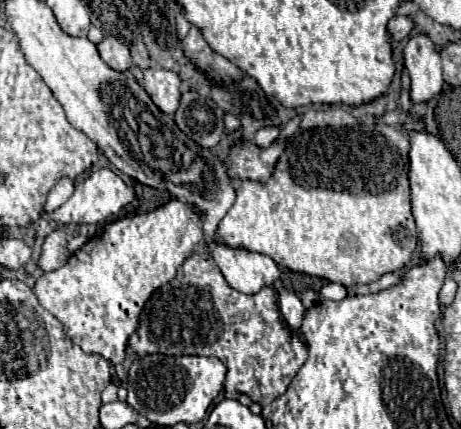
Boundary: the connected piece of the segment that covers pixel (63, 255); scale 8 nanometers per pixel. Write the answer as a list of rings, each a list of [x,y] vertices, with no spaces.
[[[54,229],[42,245],[42,253],[38,257],[38,267],[42,271],[54,271],[68,261],[70,253],[66,249],[66,233],[62,229]]]

